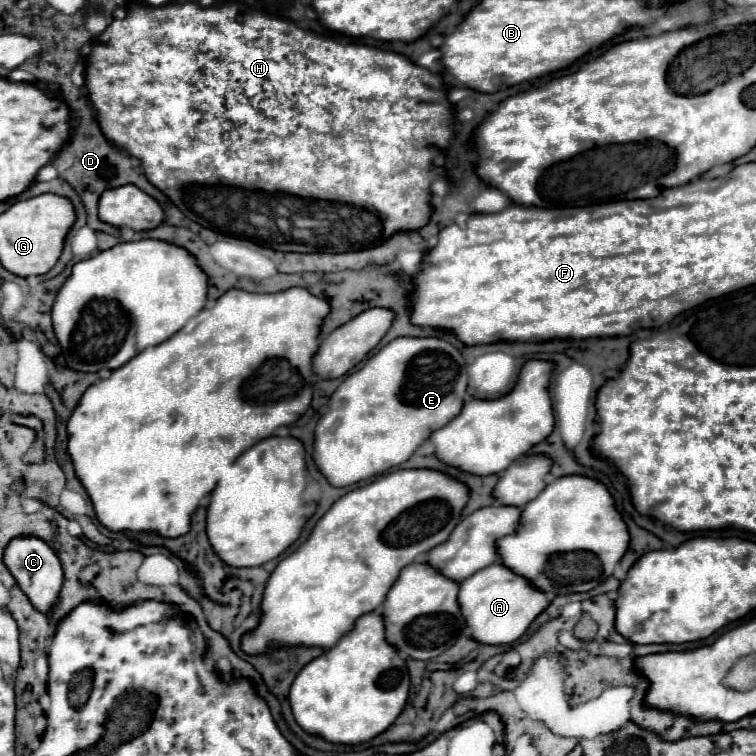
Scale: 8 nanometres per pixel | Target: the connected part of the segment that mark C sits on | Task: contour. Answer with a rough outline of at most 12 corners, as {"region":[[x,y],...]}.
{"region":[[12,539],[4,563],[38,611],[54,605],[62,565],[48,543]]}

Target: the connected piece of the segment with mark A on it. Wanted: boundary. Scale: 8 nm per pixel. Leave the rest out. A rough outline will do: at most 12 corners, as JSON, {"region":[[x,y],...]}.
{"region":[[500,561],[460,583],[476,641],[518,641],[550,597]]}

